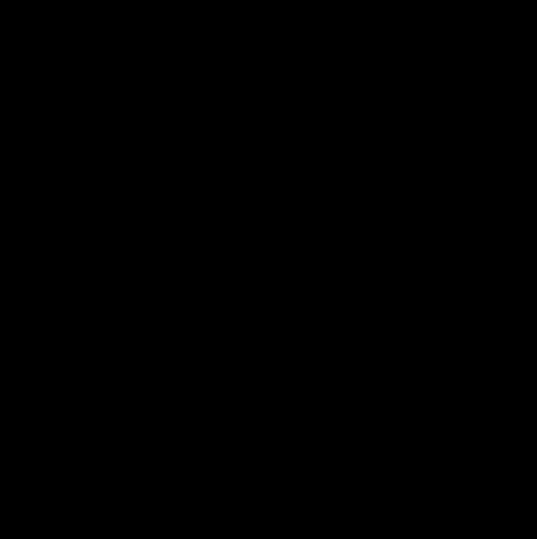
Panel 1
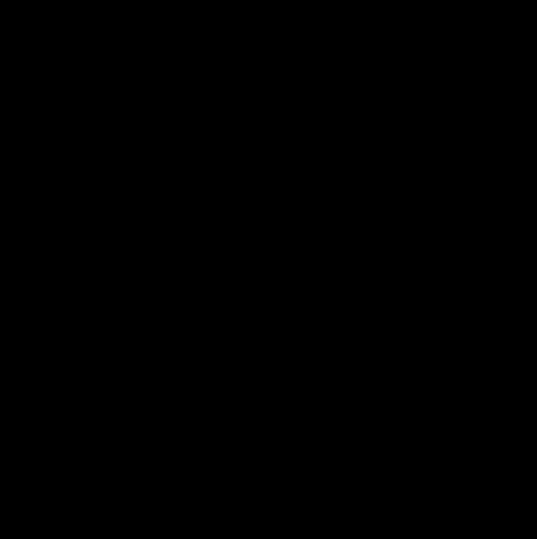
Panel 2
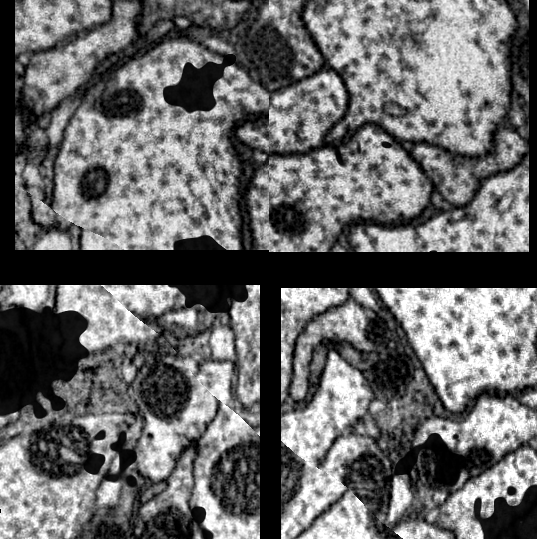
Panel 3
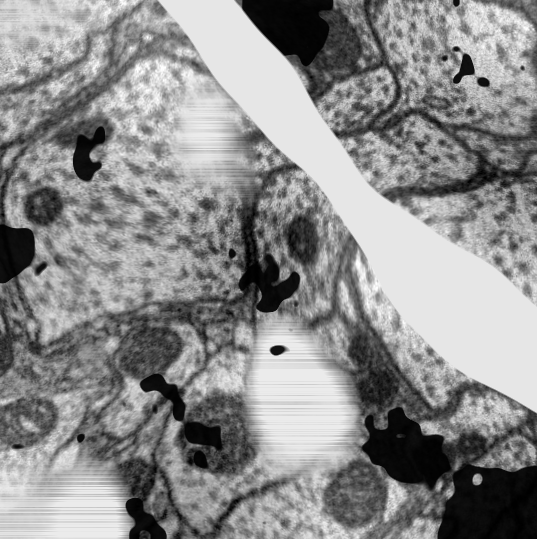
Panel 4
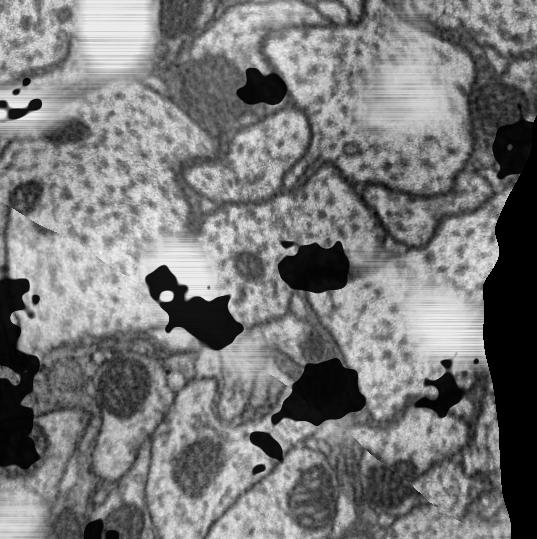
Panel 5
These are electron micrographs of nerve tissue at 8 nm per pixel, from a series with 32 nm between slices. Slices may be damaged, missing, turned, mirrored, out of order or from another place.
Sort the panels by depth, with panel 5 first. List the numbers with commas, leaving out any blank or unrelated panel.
5, 3, 4

